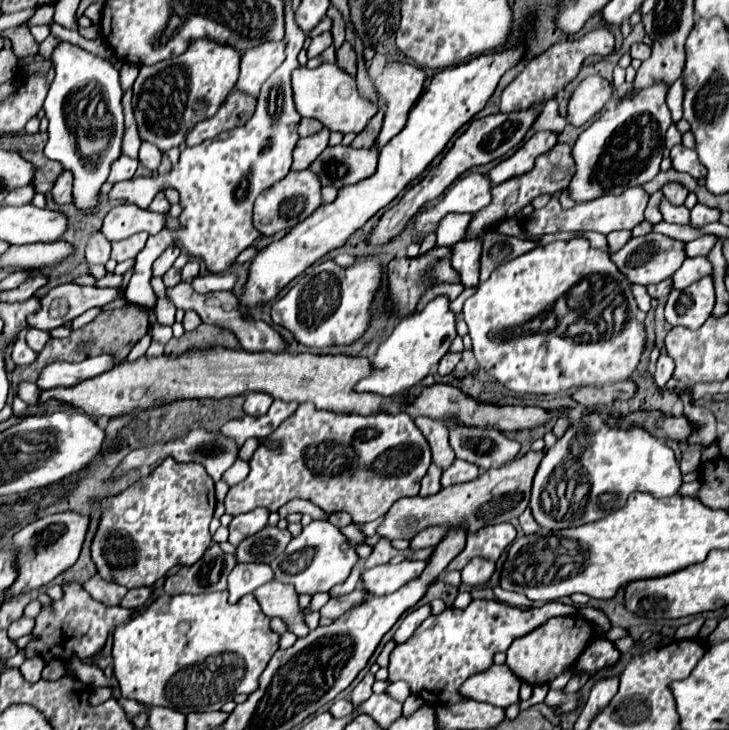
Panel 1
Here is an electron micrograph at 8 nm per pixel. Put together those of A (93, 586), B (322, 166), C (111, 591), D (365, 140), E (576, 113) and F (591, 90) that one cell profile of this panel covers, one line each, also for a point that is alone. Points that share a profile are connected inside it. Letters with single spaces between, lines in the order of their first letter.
A C
B
D
E F

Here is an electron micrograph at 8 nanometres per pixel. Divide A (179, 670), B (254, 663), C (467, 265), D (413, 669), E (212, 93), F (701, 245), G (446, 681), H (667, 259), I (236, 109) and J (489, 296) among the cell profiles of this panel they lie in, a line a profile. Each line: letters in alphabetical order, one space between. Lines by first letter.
A B
C
D G
E
F
H
I
J

